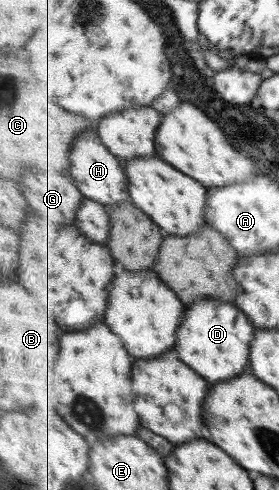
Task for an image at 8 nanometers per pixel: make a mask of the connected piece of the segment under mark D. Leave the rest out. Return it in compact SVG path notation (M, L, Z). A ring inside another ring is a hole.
M205 298L187 306L175 350L183 362L193 366L193 370L205 374L209 382L219 384L251 372L251 344L255 340L255 330L248 314L237 304Z

